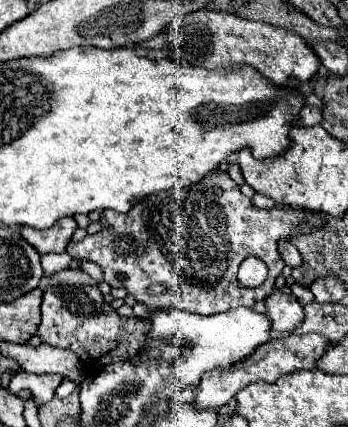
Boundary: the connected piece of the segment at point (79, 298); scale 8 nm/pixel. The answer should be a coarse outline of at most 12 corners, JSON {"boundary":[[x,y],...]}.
{"boundary":[[89,274],[49,278],[37,336],[87,374],[139,358],[151,320],[119,316]]}

